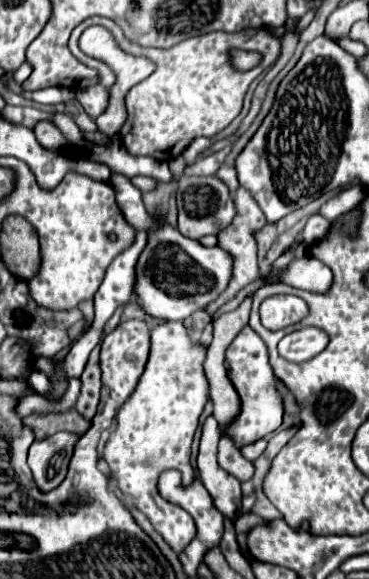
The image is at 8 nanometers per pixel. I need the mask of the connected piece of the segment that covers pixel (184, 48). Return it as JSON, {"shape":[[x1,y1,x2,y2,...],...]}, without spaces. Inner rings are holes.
{"shape":[[88,17,78,27,74,27,70,37,70,51,80,63,96,69,100,75,100,83,96,87,88,87,76,93,76,99,92,119,96,119,106,109,108,89,116,83,116,73,106,63,96,61,80,51,78,39,82,31,90,25,104,25,114,33,116,41,126,53,144,55,156,63,156,71,126,93,128,119,120,129,120,137,132,155,180,155,192,143,192,139,214,137,216,133,220,133,242,111,242,101,248,91,248,85,280,55,280,39,270,35,268,29,246,29,242,33,214,31,200,37,190,37,170,49,152,49,128,41,120,27,112,23,112,19],[232,47,268,49,268,55,264,55,258,67,254,67,252,71,236,71,228,59,228,49]]}

